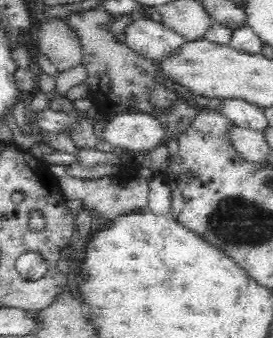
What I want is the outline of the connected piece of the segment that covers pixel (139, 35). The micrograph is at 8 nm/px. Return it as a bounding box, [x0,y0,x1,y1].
[124,19,185,63]

